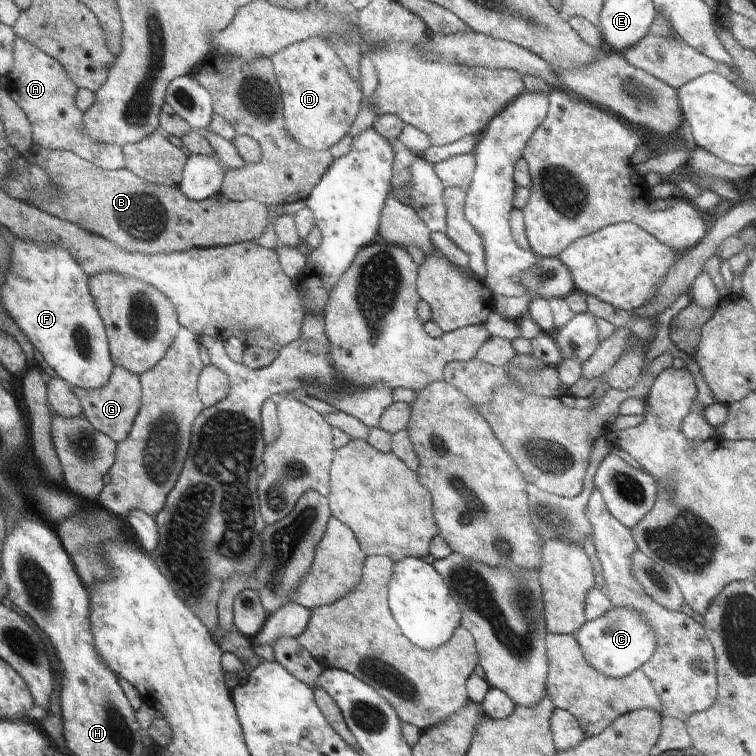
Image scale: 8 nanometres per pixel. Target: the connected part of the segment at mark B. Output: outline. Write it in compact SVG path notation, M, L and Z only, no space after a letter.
M38 145L30 148L26 158L37 167L43 168L55 184L57 196L50 199L45 195L31 193L27 202L49 215L77 224L95 235L107 238L112 244L131 253L153 255L185 251L191 248L228 246L260 238L268 226L267 205L258 201L231 201L220 192L206 200L190 200L179 187L148 182L126 168L109 171L70 151L54 150Z

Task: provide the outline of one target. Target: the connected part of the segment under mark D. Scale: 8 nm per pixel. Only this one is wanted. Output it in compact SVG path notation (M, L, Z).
M310 37L306 40L289 44L282 52L270 56L277 83L281 88L283 115L286 118L286 128L304 148L312 151L328 151L331 146L340 142L349 134L351 126L361 109L363 90L346 70L343 60L337 52L320 37Z

